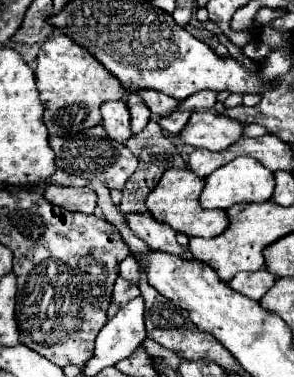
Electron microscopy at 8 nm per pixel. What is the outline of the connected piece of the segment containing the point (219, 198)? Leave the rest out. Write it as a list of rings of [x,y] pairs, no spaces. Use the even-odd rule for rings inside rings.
[[[237,157],[227,165],[215,169],[207,179],[201,191],[199,203],[203,209],[227,209],[237,203],[261,203],[273,195],[275,179],[269,169],[265,169],[259,161],[251,157]]]

